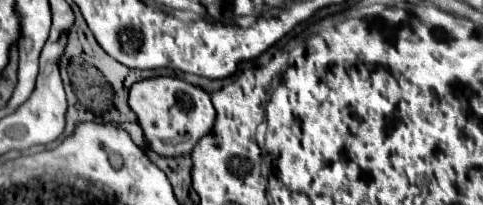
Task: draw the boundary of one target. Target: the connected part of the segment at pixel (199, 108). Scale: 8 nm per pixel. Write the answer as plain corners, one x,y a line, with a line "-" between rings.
169,76
135,82
129,88
129,106
137,114
137,122
143,128
149,148
159,156
189,156
215,124
215,108
209,94
185,80

